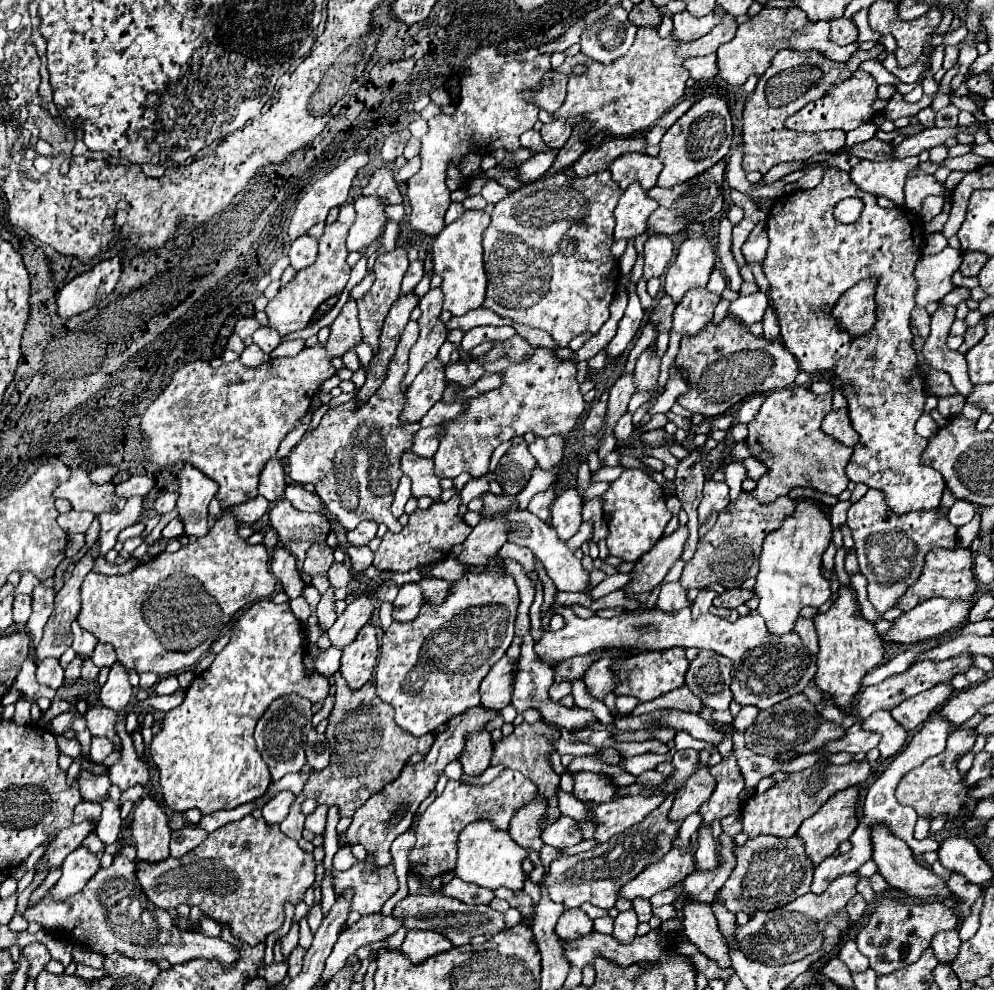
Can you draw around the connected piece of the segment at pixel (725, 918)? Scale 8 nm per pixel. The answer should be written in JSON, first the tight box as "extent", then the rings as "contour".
{"extent":[711,899,735,943],"contour":[[[713,899],[711,909],[719,921],[719,929],[725,933],[727,941],[733,943],[733,931],[735,931],[735,915],[731,911],[727,911],[727,907],[723,907],[721,899]]]}

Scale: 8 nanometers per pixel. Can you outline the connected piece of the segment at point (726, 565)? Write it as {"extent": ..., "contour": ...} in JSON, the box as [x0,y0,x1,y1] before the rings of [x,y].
{"extent":[681,491,795,589],"contour":[[[747,491],[739,495],[739,499],[719,513],[715,527],[699,541],[693,559],[685,565],[681,573],[681,587],[687,589],[703,589],[711,583],[719,583],[723,587],[741,587],[747,577],[755,577],[759,571],[759,553],[761,543],[767,533],[775,531],[781,525],[781,519],[791,515],[795,503],[789,497],[779,497],[771,505],[761,505]]]}

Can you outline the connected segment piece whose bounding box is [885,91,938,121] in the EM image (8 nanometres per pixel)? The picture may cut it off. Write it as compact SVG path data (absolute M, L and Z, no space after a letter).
M938 91L931 96L923 94L920 101L916 103L907 103L907 101L903 99L903 95L901 95L901 93L895 93L895 95L889 99L887 107L885 107L885 117L887 117L889 121L895 121L895 119L899 119L899 117L916 115L920 110L931 105L937 93Z

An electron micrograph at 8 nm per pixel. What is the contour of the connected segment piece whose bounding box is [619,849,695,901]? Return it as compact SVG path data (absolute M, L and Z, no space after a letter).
M671 849L661 861L651 863L635 879L627 881L619 889L619 897L625 897L629 901L633 901L635 897L649 899L655 893L669 889L671 883L683 881L693 869L695 869L695 861L691 859L689 849L685 851Z

